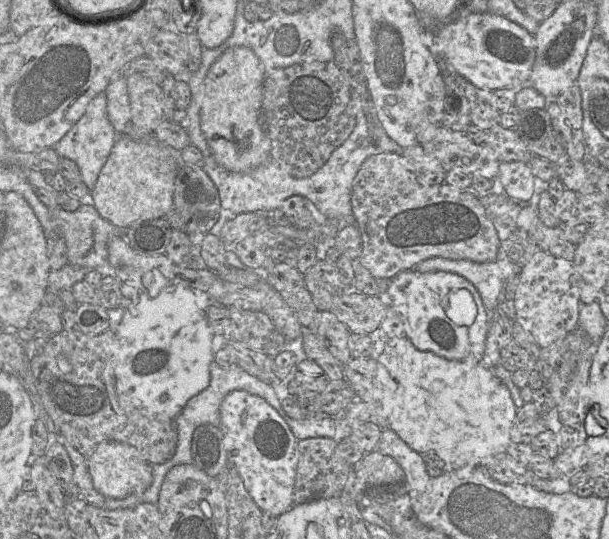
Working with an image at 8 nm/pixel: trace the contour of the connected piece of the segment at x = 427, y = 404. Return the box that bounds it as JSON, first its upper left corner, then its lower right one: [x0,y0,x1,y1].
[376,270,517,472]

